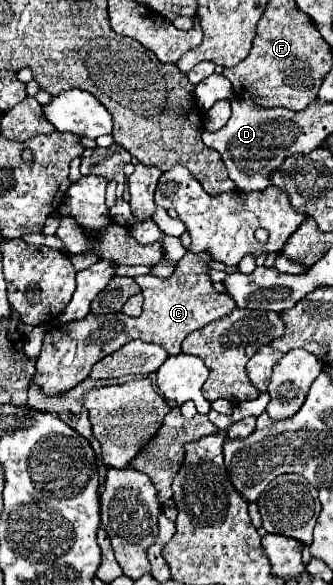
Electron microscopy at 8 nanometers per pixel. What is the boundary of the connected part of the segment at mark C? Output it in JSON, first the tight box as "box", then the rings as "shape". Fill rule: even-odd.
{"box":[31,252,235,396],"shape":[[[187,252],[181,260],[175,272],[169,278],[157,278],[153,274],[147,276],[135,276],[139,282],[141,294],[145,298],[143,312],[139,318],[125,316],[123,312],[117,314],[87,314],[83,320],[71,322],[71,324],[59,324],[53,330],[45,334],[41,354],[37,358],[37,372],[31,378],[31,384],[39,386],[43,392],[57,396],[63,392],[69,392],[75,388],[83,378],[89,376],[91,368],[103,360],[105,356],[119,350],[123,344],[131,340],[145,340],[145,342],[157,342],[165,346],[169,354],[181,352],[181,342],[187,334],[203,328],[205,324],[219,320],[227,316],[235,302],[221,292],[215,292],[211,286],[207,268],[211,258],[207,252],[193,254]]]}

